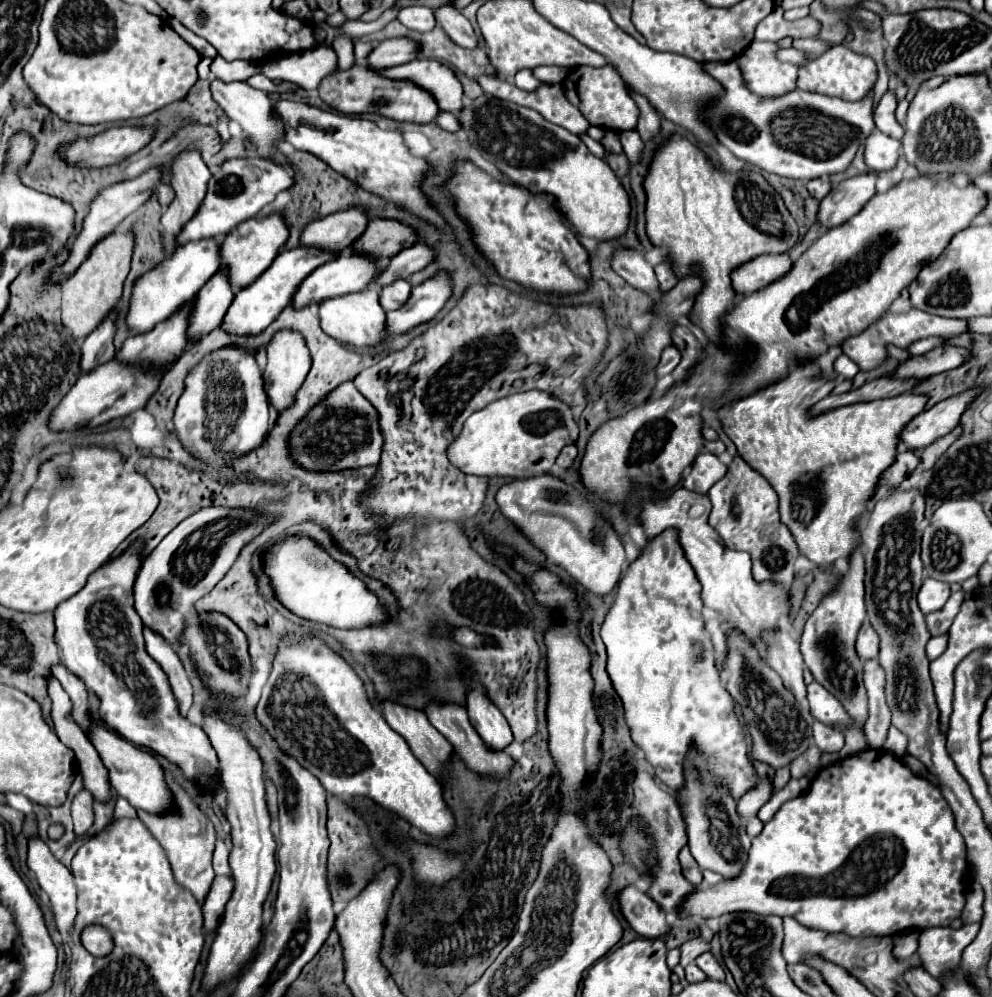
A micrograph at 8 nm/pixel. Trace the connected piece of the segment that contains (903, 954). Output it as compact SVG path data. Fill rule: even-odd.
M904 931L894 937L894 957L908 959L916 953L918 947L918 931Z

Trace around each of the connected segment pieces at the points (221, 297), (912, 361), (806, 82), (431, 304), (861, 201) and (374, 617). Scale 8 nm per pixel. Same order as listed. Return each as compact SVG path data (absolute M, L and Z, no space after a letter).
M220 269L196 295L196 307L190 315L190 327L186 333L188 339L200 341L202 337L218 329L224 319L224 311L228 311L232 299L234 291L228 283L228 273L226 269Z
M942 345L936 347L924 355L910 357L906 363L902 363L896 369L896 377L916 377L924 379L930 375L938 375L950 369L960 367L970 359L970 351L964 347L954 347L954 345Z
M844 43L827 50L822 57L810 61L798 73L798 87L812 93L822 93L830 97L838 97L844 101L860 101L876 83L876 63L870 57L862 57L852 51Z
M438 273L436 277L414 287L404 307L386 313L386 333L406 333L416 325L430 321L444 307L450 291L452 285L448 273Z
M862 173L838 183L822 201L818 221L830 229L854 217L876 193L876 173Z
M278 537L278 543L266 553L266 573L282 605L302 619L340 629L368 627L386 619L378 597L308 537Z

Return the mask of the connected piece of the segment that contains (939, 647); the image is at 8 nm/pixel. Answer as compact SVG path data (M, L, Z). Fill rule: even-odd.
M936 635L936 637L932 637L930 641L928 641L928 645L926 645L926 653L928 653L928 659L932 661L932 659L936 659L944 649L946 649L946 645L948 645L948 635Z

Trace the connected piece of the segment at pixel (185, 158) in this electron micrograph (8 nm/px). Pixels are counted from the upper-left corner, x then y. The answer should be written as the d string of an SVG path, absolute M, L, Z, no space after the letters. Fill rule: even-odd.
M184 151L184 153L178 155L178 159L174 161L174 165L172 165L172 189L176 191L176 197L174 197L174 201L170 203L170 207L166 209L166 213L164 213L162 219L160 219L164 253L170 253L170 255L172 255L172 251L176 251L176 237L178 237L178 233L182 231L184 223L188 223L188 221L196 215L196 211L198 211L198 207L200 207L200 203L202 203L202 199L204 199L204 195L206 195L208 179L210 179L210 177L212 177L212 175L210 175L210 171L208 171L208 167L206 167L206 163L202 161L202 157L200 157L198 151Z

